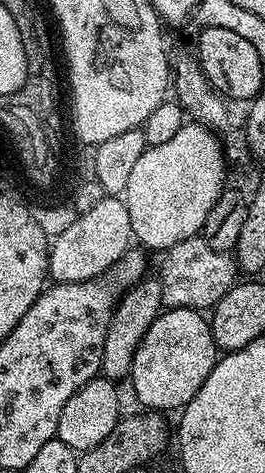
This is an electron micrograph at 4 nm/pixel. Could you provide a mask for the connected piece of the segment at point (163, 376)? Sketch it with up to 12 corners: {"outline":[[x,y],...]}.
{"outline":[[172,307],[128,383],[154,413],[196,397],[219,358],[207,316]]}

